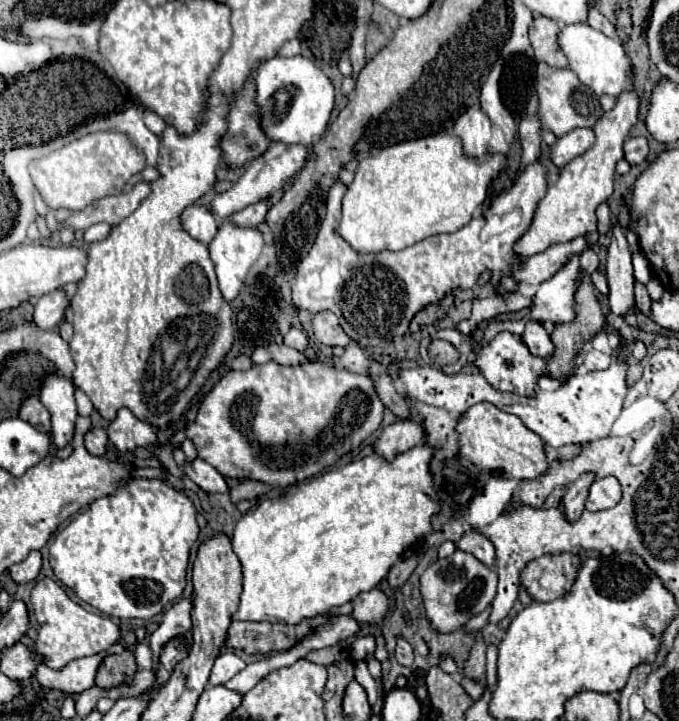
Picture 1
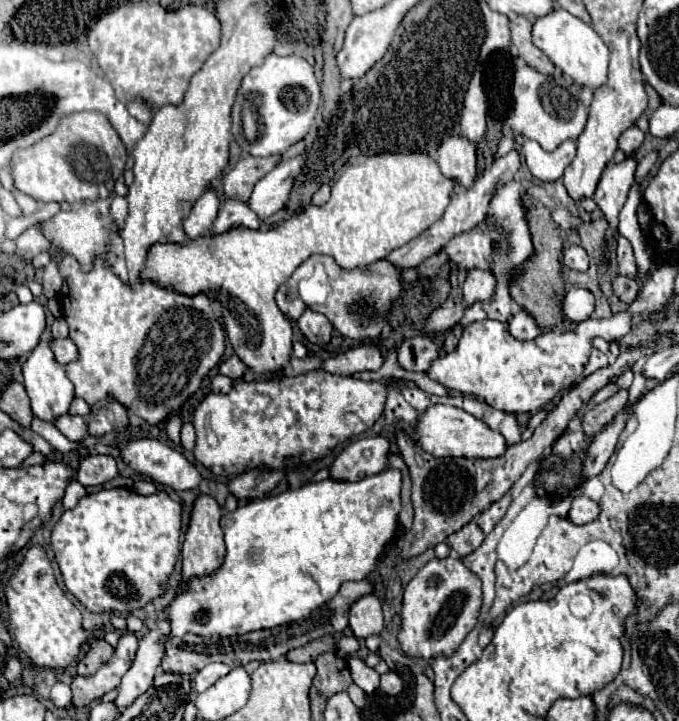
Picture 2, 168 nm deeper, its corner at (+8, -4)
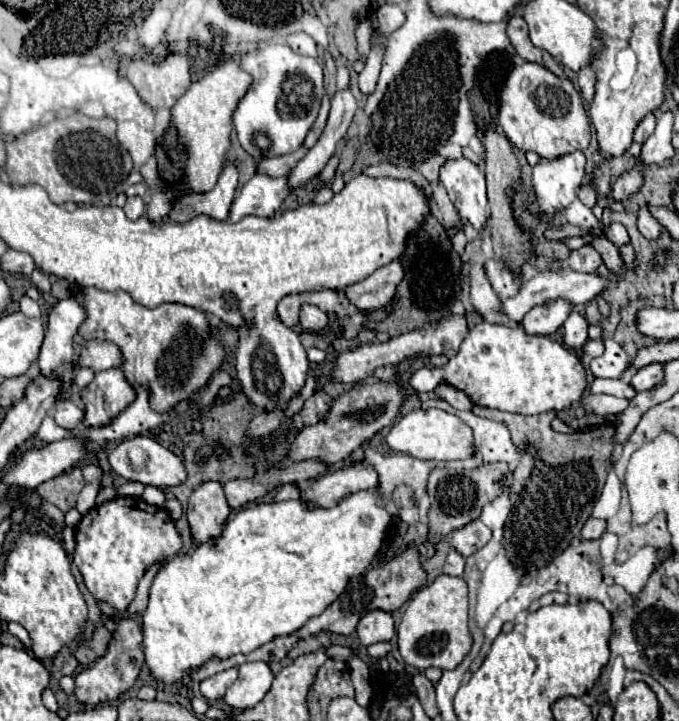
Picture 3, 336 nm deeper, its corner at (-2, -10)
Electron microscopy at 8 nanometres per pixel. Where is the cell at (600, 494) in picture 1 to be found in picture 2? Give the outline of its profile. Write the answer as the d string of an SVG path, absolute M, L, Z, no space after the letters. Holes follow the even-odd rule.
M578 495L574 499L574 503L572 503L572 509L568 513L568 519L572 523L576 523L576 525L584 525L584 523L594 521L598 515L600 515L600 503L598 501L592 501L586 495Z

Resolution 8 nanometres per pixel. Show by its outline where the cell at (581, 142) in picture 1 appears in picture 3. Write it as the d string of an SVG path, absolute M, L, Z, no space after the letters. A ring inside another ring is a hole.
M580 151L562 155L558 159L542 159L532 171L534 201L526 205L526 211L536 215L540 223L550 225L554 221L554 215L558 211L564 211L576 199L576 193L582 187L582 179L584 179L584 167L586 167L586 157Z

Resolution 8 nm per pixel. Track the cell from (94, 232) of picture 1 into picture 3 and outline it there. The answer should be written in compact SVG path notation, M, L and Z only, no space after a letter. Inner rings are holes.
M130 197L124 205L124 213L128 219L138 219L144 213L144 203L140 197Z

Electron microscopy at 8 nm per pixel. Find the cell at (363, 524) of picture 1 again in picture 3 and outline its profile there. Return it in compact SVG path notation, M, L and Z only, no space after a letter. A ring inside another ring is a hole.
M358 491L350 497L346 497L342 503L338 503L332 509L306 509L302 505L302 501L282 501L282 503L262 501L262 503L242 509L234 519L230 519L224 525L226 529L214 543L208 543L208 541L200 543L190 553L164 561L152 581L150 601L148 601L146 611L142 613L142 649L144 649L144 663L150 669L150 675L160 683L172 685L172 683L180 681L184 675L190 675L190 673L198 671L200 667L204 667L210 659L224 661L238 653L248 655L254 649L258 649L260 645L270 643L274 637L286 637L286 635L296 633L300 627L304 627L308 623L308 619L320 615L332 601L336 601L336 597L340 597L340 593L346 589L346 583L350 581L350 577L362 575L362 571L366 571L366 567L372 563L372 559L380 551L380 545L382 545L386 529L392 521L392 515L384 507L378 505L376 497L378 497L378 491Z

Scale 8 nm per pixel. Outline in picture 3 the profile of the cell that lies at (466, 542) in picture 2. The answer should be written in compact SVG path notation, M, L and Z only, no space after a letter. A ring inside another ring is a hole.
M474 519L468 525L454 529L448 535L450 545L464 557L470 557L478 549L482 549L490 541L490 537L492 537L492 531L480 519Z

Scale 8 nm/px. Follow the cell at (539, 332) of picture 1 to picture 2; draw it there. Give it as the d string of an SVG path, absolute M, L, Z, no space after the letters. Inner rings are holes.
M524 309L512 317L512 321L508 323L508 329L510 329L512 337L516 337L520 341L532 341L542 333Z

